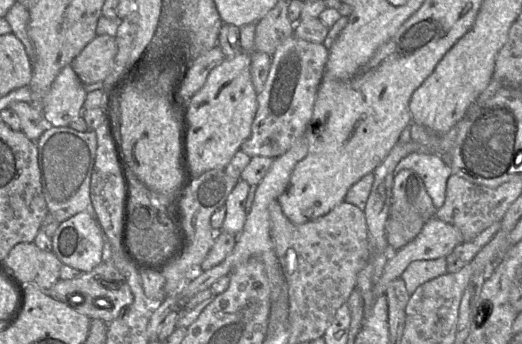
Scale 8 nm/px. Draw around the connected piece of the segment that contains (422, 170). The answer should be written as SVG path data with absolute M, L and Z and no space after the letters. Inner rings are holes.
M410 153L395 166L394 176L403 169L411 169L422 178L434 206L441 208L446 198L448 178L453 174L442 157L436 153Z

